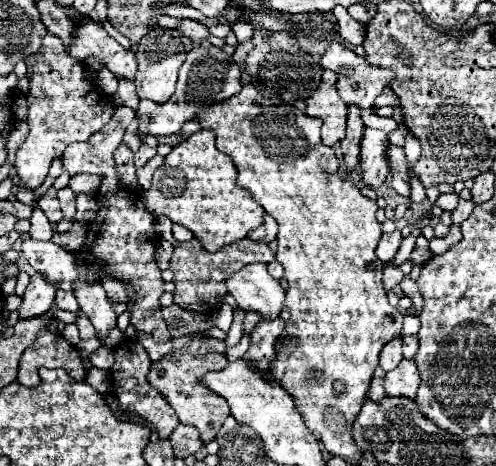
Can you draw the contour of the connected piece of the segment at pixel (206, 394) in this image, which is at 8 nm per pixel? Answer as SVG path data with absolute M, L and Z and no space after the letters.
M194 340L190 346L170 352L168 356L164 356L160 362L154 362L148 374L148 382L162 392L162 396L170 402L170 406L176 410L178 418L182 424L192 424L200 430L200 436L204 442L210 442L212 438L216 438L218 430L222 428L224 420L228 418L228 404L226 400L222 400L220 396L216 396L212 390L208 390L206 386L200 384L200 378L210 372L210 370L220 370L226 368L228 360L222 354L216 354L212 350L208 350L204 344L200 344L198 340Z

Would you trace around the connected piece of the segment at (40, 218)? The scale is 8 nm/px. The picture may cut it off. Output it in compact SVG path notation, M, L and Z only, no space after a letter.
M36 206L32 212L32 218L30 218L30 236L32 238L38 238L38 240L50 240L52 238L52 224L48 222L48 218L44 216L44 212L40 212L40 208Z

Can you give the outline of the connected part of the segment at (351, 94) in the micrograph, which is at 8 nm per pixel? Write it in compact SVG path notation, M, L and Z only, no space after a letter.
M332 42L326 50L326 54L322 56L320 62L324 68L334 70L338 74L338 94L346 104L356 104L360 109L374 108L374 100L376 96L390 84L390 80L394 78L390 70L382 70L376 68L372 64L368 64L362 56L354 54L352 50L346 50L340 42Z

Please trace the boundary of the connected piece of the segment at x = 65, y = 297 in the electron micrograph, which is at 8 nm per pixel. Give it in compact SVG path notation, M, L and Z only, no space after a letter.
M58 290L58 292L56 292L56 306L58 306L60 310L78 312L78 302L76 302L76 298L74 298L74 292Z

